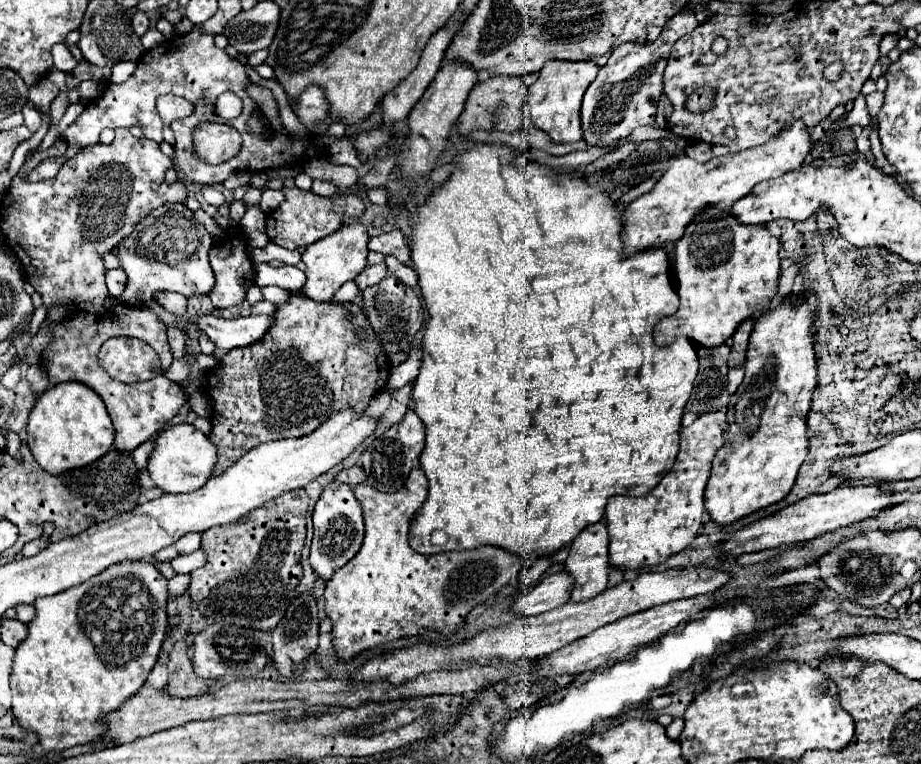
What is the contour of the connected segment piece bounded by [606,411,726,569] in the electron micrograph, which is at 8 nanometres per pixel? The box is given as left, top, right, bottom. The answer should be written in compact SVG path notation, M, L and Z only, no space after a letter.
M704 413L692 425L680 429L680 451L674 467L662 481L642 497L614 495L606 505L606 525L610 533L610 563L624 569L640 569L662 563L668 555L686 549L702 531L704 489L712 471L714 453L724 445L720 423L726 413Z

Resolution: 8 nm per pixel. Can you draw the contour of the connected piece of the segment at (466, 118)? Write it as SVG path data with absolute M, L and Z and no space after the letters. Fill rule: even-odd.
M536 73L526 75L526 77L514 77L514 75L496 75L492 79L486 79L484 83L478 83L468 99L466 99L466 107L464 113L458 119L458 133L468 135L474 129L486 129L492 131L492 127L500 129L500 131L516 131L522 127L522 123L526 121L524 115L524 93L528 89L528 85L532 85L536 81Z

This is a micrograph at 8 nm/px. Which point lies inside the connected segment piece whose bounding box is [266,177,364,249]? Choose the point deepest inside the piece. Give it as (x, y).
(303, 217)

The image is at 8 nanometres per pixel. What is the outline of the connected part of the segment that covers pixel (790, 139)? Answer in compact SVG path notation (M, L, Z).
M794 121L792 125L784 127L784 131L780 131L760 147L750 147L748 151L712 157L706 163L696 163L684 153L684 149L680 149L678 155L672 157L670 169L658 179L656 187L626 207L622 231L624 255L650 247L662 247L666 243L676 243L682 237L684 227L694 219L694 215L702 207L724 205L730 209L736 201L748 195L748 191L752 191L756 183L798 169L804 163L810 149L812 137L802 121Z

